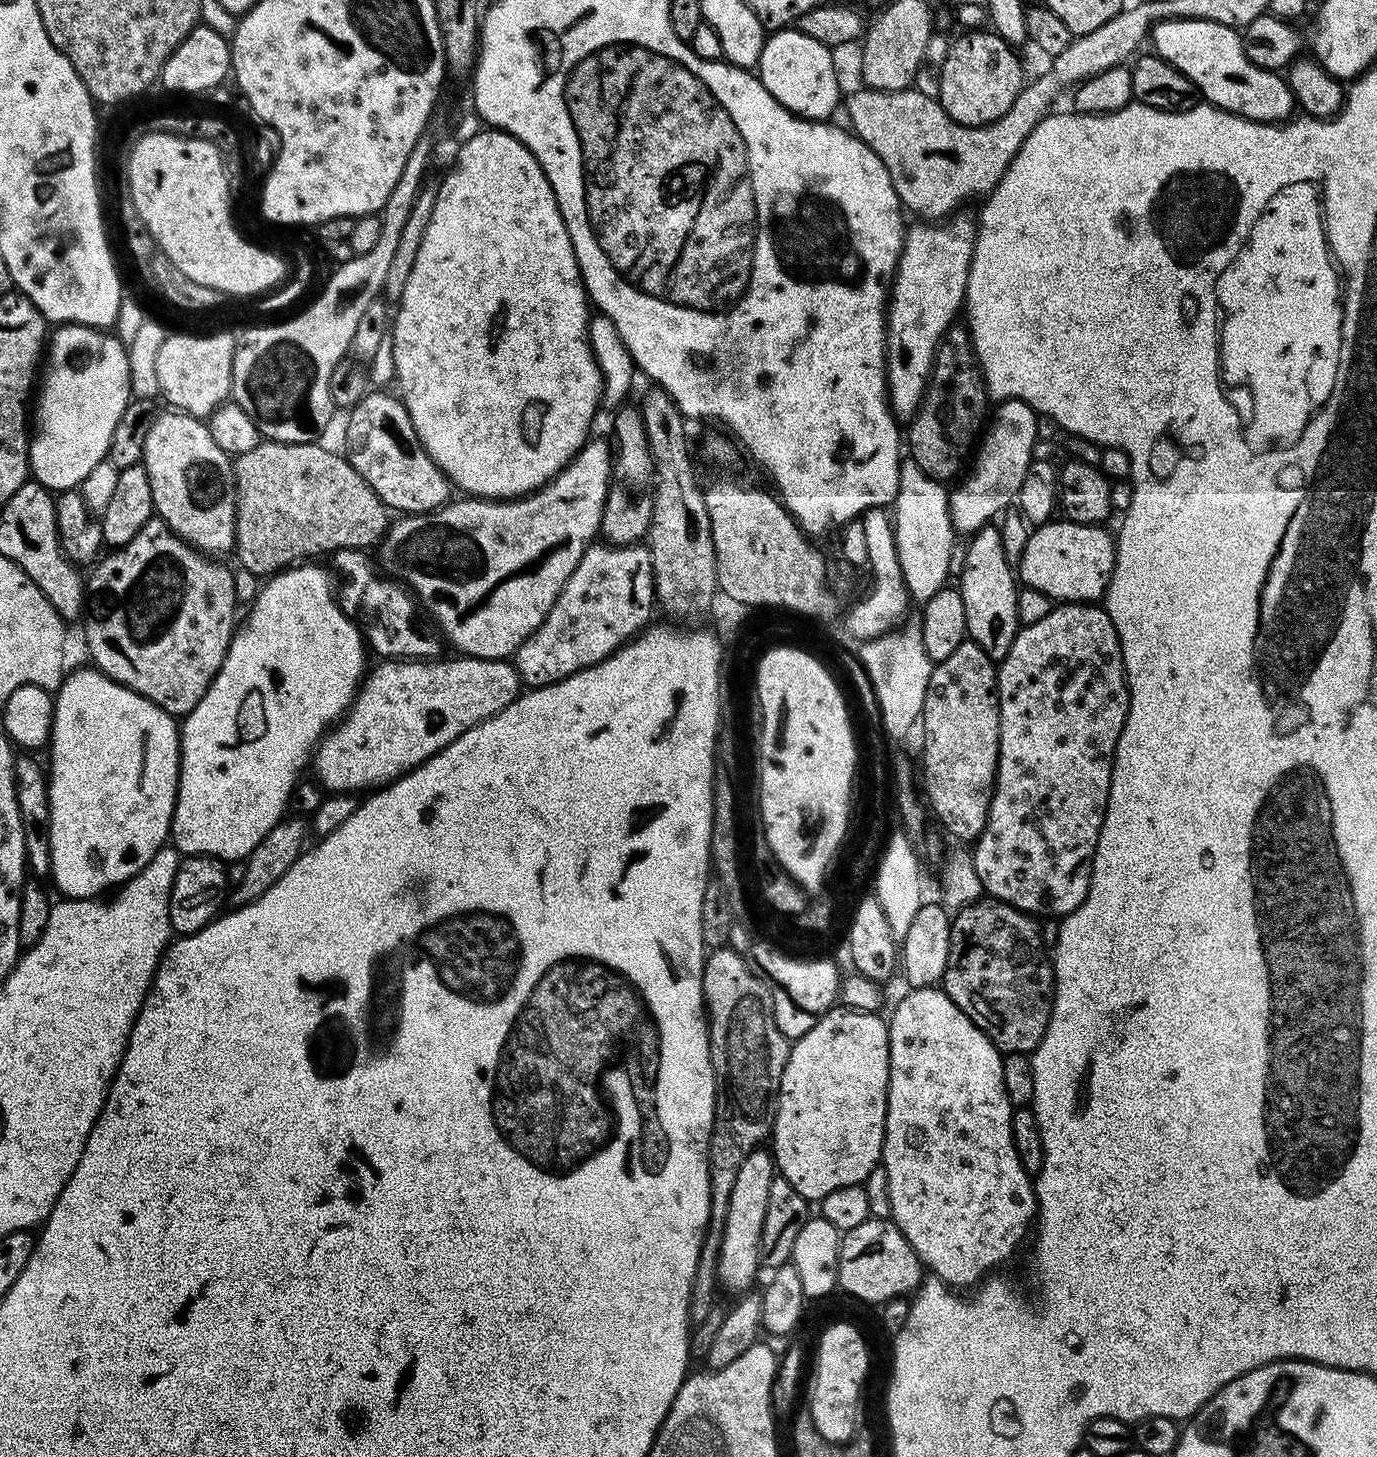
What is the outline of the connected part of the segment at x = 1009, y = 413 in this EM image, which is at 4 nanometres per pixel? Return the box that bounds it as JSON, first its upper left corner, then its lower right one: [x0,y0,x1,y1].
[948,400,1038,533]

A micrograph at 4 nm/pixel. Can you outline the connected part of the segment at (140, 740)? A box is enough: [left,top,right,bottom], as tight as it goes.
[47,666,180,900]

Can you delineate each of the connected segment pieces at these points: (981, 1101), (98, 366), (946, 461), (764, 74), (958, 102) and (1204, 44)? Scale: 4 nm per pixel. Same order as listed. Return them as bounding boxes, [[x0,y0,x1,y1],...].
[[882,986,1037,1290],[28,324,133,494],[907,326,990,482],[758,26,842,121],[940,30,1026,128],[1150,20,1294,124]]

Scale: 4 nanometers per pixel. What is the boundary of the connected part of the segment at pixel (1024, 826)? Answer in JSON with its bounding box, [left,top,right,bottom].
[970,602,1128,918]

